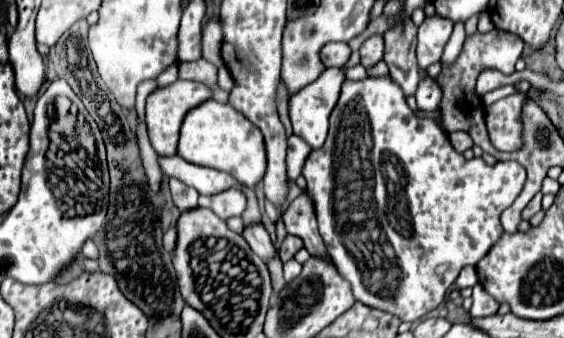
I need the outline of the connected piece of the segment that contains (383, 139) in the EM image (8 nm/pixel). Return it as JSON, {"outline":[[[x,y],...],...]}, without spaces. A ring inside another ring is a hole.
{"outline":[[[366,77],[362,81],[350,81],[350,79],[344,81],[340,99],[330,115],[328,139],[320,149],[316,149],[308,155],[302,175],[306,179],[304,193],[312,199],[320,235],[328,247],[328,253],[330,253],[338,273],[352,285],[354,299],[368,307],[388,311],[388,313],[400,317],[402,321],[418,321],[426,313],[436,309],[444,301],[450,285],[456,281],[460,271],[466,265],[476,265],[490,251],[490,247],[504,233],[504,229],[500,225],[500,213],[514,203],[514,199],[520,195],[524,181],[526,181],[526,171],[518,161],[500,161],[494,167],[490,167],[482,159],[474,157],[472,161],[468,161],[468,159],[464,159],[464,155],[456,153],[448,141],[448,135],[434,123],[434,119],[420,119],[412,113],[402,89],[398,89],[398,85],[390,77]]]}

